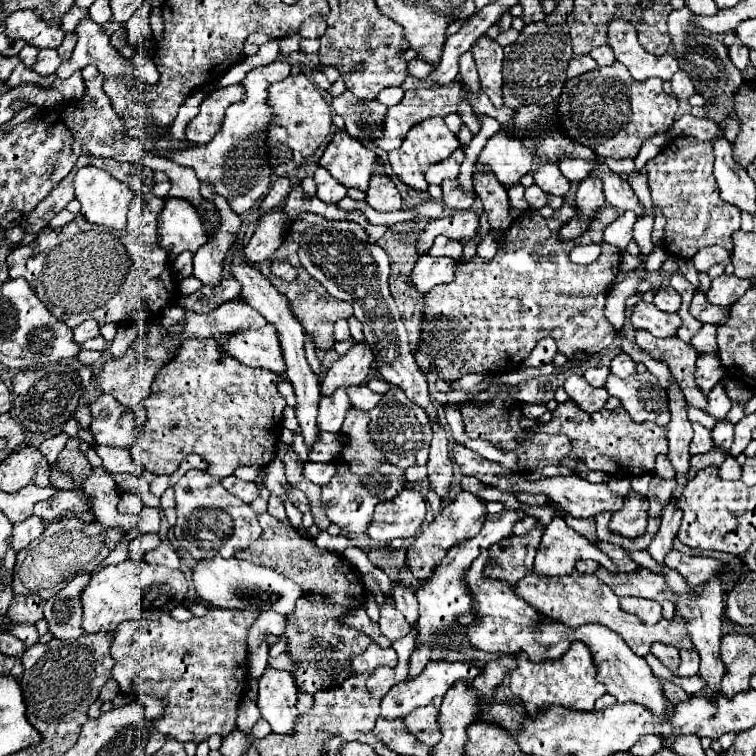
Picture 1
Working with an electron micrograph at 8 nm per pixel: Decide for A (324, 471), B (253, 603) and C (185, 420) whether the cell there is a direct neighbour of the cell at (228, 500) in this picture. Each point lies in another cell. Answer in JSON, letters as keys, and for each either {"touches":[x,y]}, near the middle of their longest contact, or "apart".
{"A":"apart","B":{"touches":[209,559]},"C":{"touches":[212,476]}}

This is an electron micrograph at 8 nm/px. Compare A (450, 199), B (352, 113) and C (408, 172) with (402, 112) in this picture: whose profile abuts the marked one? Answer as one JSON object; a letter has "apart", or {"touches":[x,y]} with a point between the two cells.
{"A":"apart","B":{"touches":[381,125]},"C":{"touches":[412,128]}}

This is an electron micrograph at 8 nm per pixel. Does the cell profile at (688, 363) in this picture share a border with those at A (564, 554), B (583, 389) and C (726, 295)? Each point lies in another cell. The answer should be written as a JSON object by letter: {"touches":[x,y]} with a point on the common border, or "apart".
{"A":"apart","B":"apart","C":"apart"}

